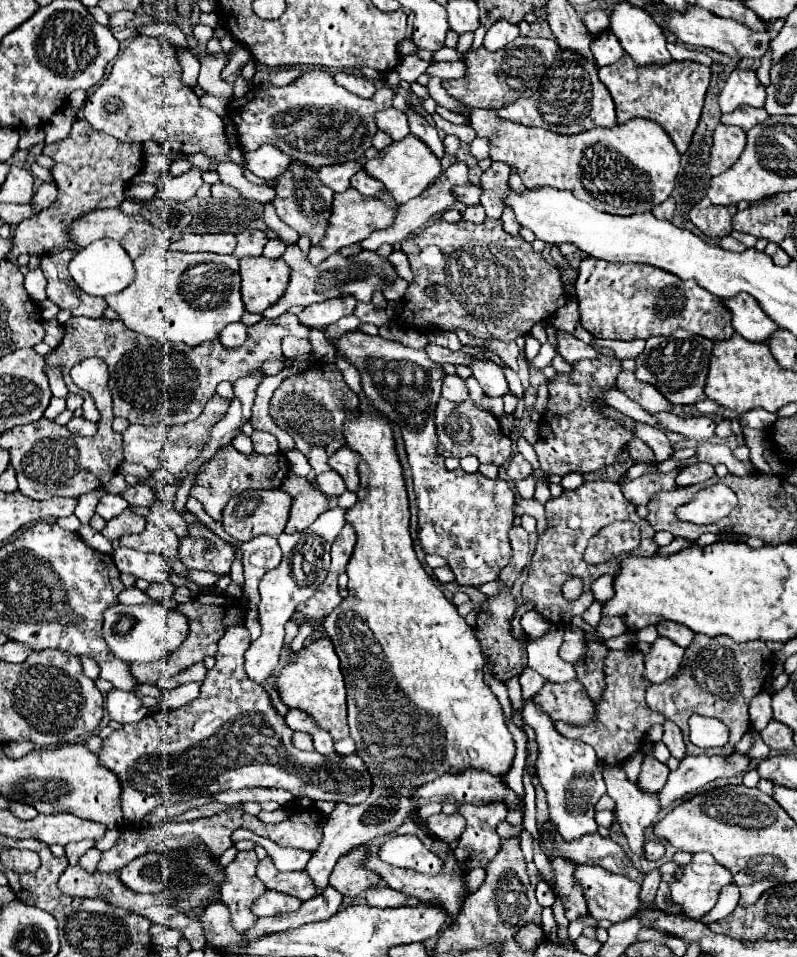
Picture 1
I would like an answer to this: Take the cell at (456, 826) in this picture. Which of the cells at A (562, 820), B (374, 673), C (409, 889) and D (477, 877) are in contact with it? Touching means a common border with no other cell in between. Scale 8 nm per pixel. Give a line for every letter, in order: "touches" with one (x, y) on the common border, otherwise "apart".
A: apart
B: touches (412, 815)
C: touches (440, 838)
D: apart

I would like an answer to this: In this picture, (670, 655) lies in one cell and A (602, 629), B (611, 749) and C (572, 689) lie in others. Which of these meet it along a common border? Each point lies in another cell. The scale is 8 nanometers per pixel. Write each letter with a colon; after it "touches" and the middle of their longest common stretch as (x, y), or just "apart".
A: apart
B: touches (643, 672)
C: apart

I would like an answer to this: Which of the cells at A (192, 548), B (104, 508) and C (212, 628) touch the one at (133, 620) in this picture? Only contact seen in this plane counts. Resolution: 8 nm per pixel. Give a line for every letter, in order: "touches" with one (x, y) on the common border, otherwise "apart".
A: apart
B: apart
C: touches (175, 650)

